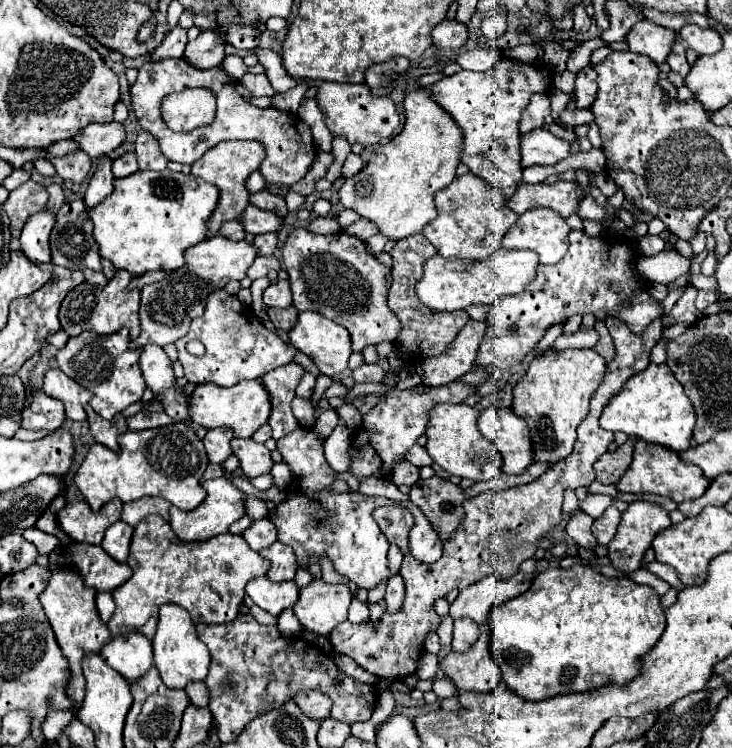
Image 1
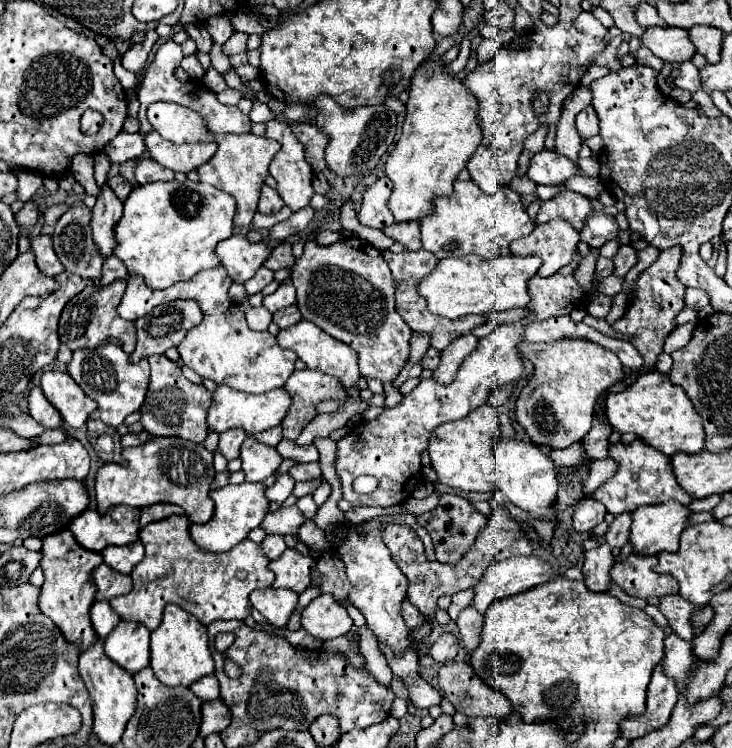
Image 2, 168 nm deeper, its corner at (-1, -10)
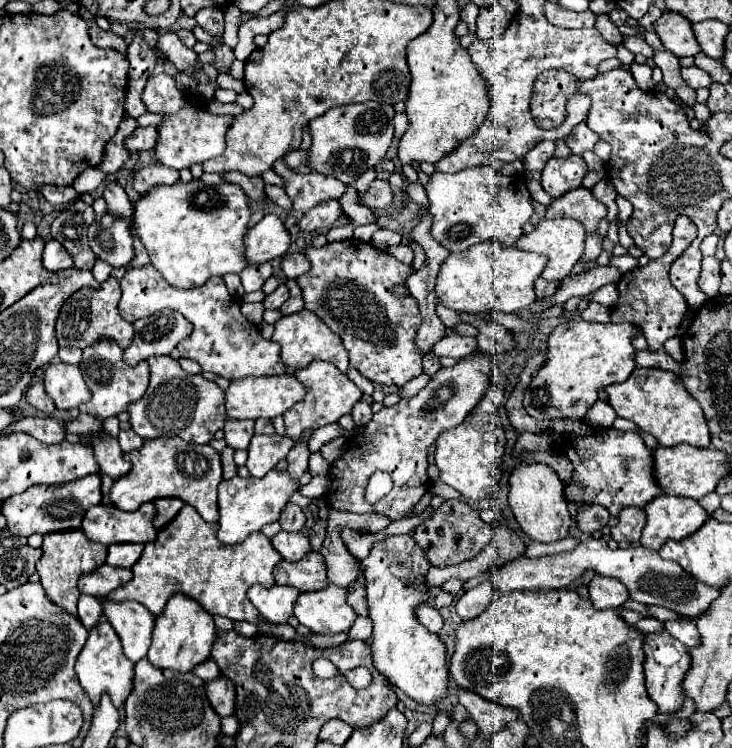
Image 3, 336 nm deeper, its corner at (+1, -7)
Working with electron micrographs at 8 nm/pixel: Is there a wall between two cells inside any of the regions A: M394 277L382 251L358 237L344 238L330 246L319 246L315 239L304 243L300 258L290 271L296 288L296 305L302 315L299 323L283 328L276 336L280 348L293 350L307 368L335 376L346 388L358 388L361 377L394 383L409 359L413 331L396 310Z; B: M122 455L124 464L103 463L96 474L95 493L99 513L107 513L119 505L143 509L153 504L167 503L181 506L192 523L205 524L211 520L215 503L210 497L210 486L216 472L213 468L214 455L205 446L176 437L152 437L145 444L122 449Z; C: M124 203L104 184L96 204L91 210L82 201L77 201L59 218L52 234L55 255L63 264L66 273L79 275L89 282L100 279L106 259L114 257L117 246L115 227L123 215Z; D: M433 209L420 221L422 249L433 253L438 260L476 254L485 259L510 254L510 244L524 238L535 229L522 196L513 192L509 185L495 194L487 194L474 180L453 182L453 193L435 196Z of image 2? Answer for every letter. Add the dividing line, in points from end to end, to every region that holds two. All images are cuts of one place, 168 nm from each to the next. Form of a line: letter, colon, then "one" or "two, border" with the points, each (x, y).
A: two, border (302, 319), (315, 323), (349, 346), (357, 356), (357, 366), (362, 376)
B: one
C: two, border (92, 210), (89, 221), (91, 237), (98, 252), (105, 259)
D: one

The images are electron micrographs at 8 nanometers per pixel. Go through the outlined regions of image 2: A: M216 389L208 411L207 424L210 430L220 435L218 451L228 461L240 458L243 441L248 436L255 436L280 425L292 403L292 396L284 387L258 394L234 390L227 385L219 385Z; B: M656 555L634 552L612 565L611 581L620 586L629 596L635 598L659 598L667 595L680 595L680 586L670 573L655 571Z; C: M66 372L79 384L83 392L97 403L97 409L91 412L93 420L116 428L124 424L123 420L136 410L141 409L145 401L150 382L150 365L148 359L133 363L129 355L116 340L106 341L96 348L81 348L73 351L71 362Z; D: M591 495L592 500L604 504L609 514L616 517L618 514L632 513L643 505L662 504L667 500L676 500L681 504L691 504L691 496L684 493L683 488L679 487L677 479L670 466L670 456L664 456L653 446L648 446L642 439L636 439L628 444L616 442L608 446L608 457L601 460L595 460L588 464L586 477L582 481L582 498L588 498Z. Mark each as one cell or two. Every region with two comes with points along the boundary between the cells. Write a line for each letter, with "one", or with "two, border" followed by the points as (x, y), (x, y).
A: two, border (220, 435), (231, 427), (240, 427), (248, 435)
B: one
C: one
D: two, border (608, 456), (615, 465), (615, 470), (591, 495)

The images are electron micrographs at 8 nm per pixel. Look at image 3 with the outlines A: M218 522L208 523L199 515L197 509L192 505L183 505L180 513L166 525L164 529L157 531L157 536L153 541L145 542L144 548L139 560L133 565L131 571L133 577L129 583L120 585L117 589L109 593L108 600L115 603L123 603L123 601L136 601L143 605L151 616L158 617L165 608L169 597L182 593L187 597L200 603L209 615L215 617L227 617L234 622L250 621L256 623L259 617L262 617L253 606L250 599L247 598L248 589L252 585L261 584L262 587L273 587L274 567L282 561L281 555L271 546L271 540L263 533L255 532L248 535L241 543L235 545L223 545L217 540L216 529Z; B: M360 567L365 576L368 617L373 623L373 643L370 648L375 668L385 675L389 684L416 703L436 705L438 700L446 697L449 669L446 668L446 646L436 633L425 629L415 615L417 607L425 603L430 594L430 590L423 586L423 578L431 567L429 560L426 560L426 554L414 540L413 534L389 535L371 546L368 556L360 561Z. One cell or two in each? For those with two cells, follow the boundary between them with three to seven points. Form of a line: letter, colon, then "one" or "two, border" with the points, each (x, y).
A: one
B: one

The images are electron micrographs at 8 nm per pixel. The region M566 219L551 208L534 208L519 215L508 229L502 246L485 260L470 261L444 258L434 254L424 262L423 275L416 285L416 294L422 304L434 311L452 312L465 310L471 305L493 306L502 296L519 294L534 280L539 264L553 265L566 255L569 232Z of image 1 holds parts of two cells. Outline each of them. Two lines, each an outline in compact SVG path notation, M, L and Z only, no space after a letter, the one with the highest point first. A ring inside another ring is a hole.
M534 208L519 215L515 224L504 235L502 246L506 249L533 250L539 256L539 264L553 265L560 262L568 252L570 231L566 219L551 208Z
M498 248L485 260L444 258L434 254L424 262L423 275L416 285L422 304L434 311L465 310L471 305L493 306L502 296L519 294L534 280L539 256L533 250Z

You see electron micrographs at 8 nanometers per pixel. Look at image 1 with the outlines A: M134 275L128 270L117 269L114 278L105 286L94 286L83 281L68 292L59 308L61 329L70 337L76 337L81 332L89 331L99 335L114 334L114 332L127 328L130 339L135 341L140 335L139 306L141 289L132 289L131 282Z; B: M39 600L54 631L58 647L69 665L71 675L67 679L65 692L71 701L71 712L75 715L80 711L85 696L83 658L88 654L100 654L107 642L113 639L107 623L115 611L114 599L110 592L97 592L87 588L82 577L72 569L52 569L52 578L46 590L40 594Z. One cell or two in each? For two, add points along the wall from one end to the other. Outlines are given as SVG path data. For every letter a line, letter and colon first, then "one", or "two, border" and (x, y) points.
A: one
B: two, border (97, 592), (94, 601), (97, 613), (106, 623)

